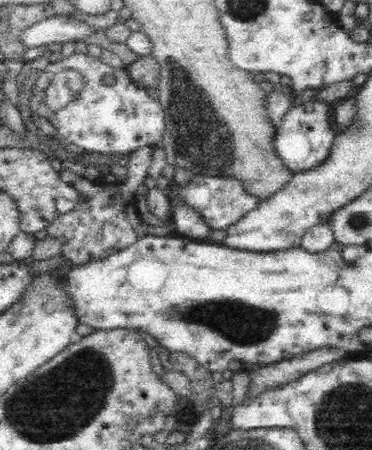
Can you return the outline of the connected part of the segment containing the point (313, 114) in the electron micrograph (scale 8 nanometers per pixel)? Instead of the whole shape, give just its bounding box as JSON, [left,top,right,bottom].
[273,98,333,171]

